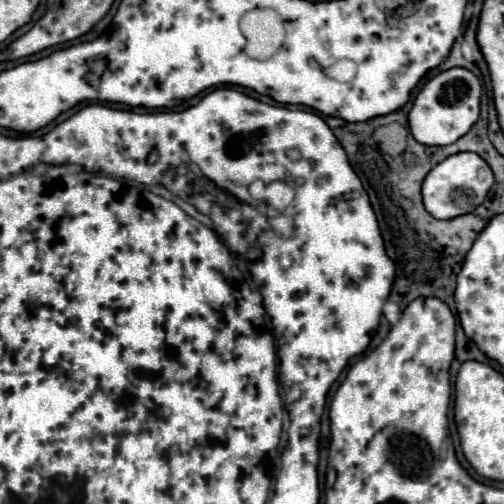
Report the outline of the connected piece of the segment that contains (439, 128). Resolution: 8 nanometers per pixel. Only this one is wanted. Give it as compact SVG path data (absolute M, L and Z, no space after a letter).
M462 67L442 71L440 75L432 77L416 95L412 111L408 113L410 133L422 145L442 147L458 141L458 137L466 135L472 129L472 125L478 121L480 93L482 93L482 85L472 71Z

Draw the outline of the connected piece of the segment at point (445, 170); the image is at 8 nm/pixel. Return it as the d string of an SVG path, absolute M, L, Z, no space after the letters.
M456 153L438 163L422 183L422 199L426 211L436 219L452 219L458 215L472 213L486 197L494 183L492 169L476 153Z

